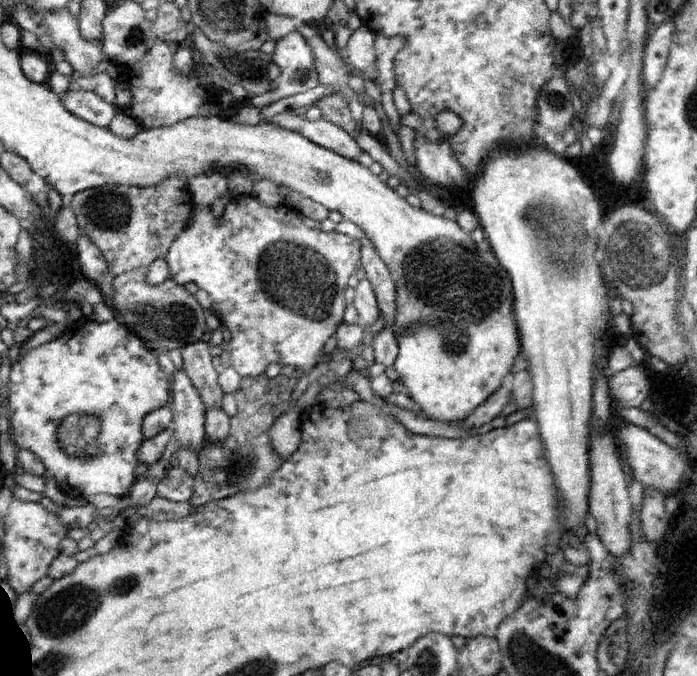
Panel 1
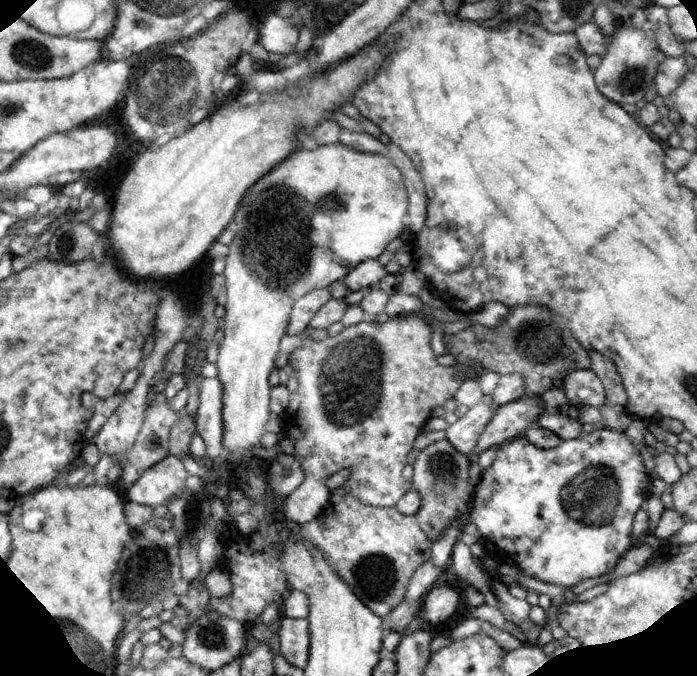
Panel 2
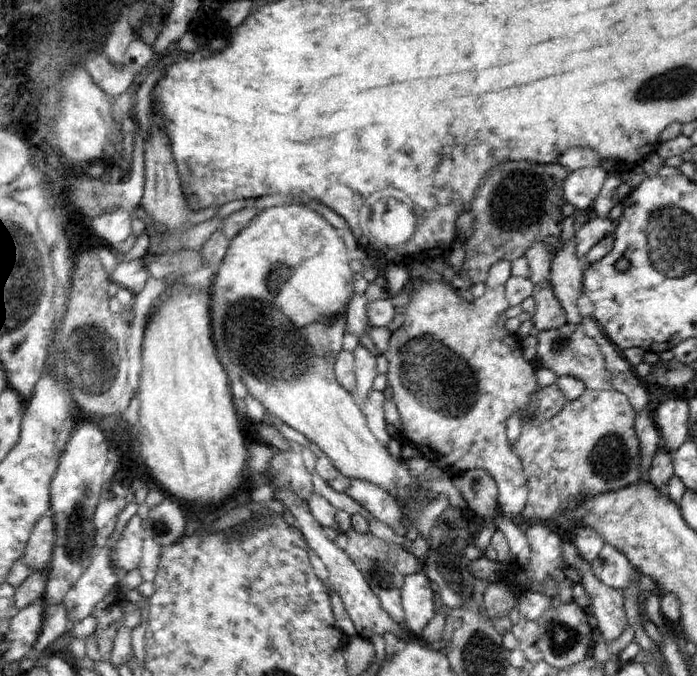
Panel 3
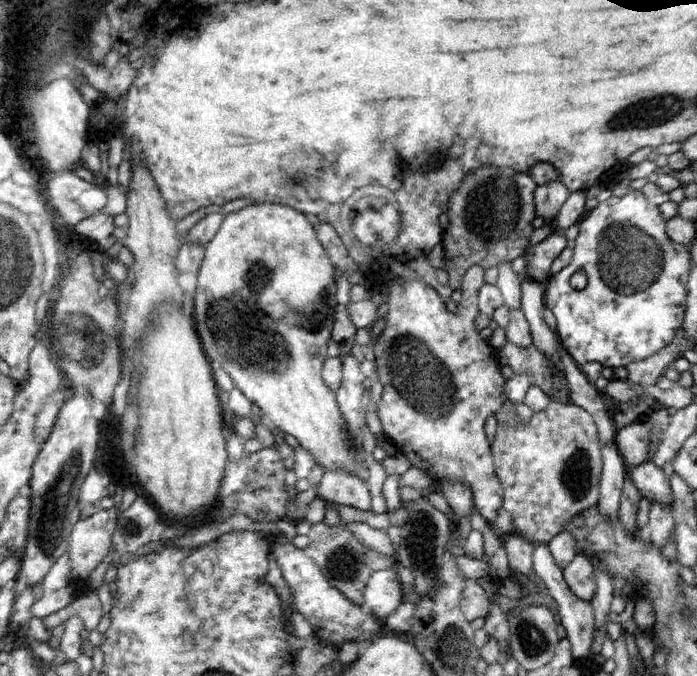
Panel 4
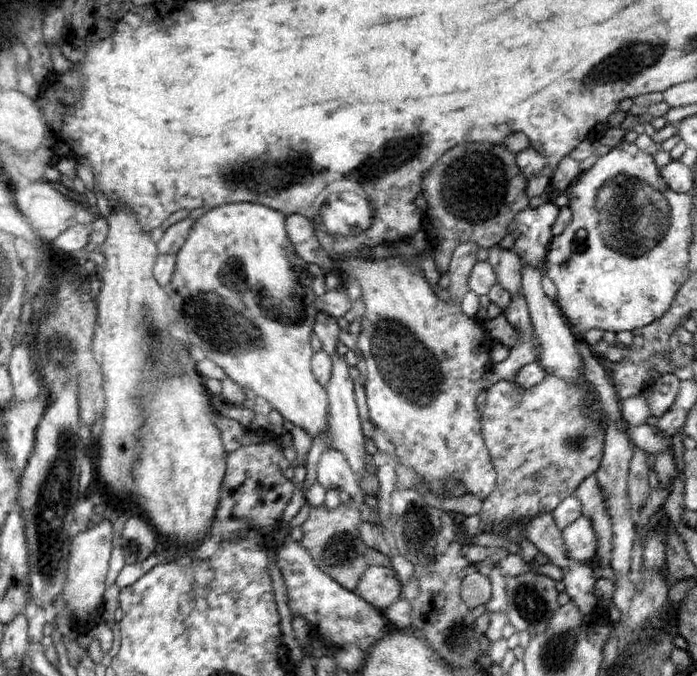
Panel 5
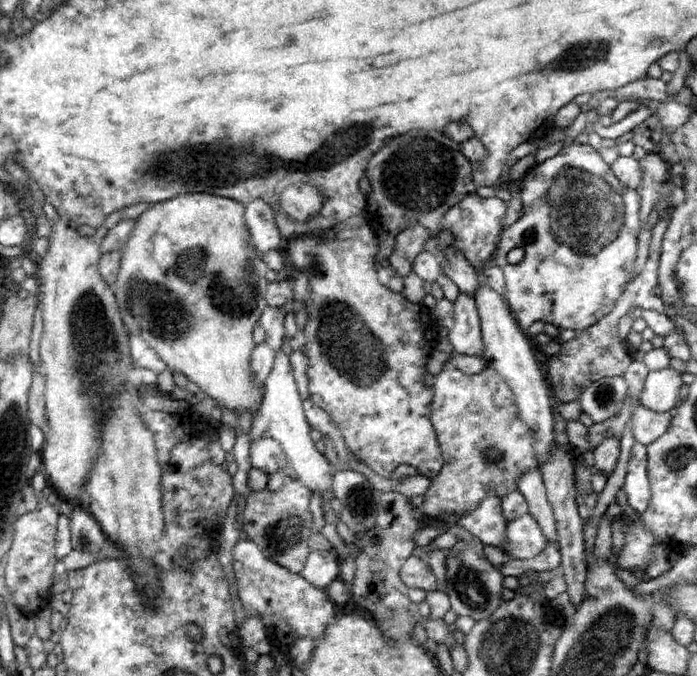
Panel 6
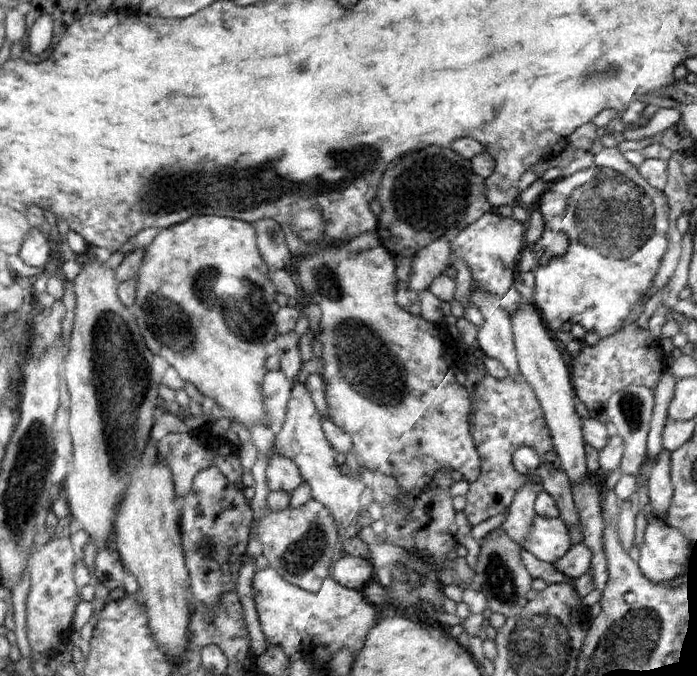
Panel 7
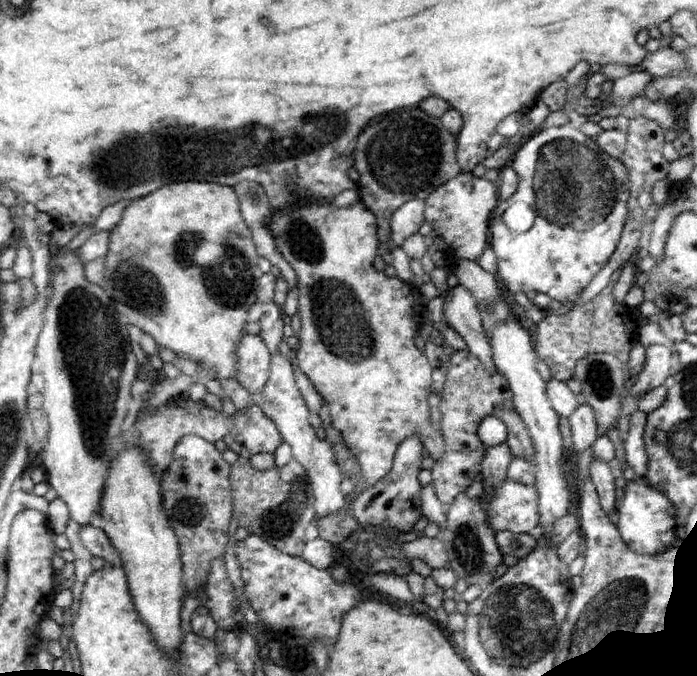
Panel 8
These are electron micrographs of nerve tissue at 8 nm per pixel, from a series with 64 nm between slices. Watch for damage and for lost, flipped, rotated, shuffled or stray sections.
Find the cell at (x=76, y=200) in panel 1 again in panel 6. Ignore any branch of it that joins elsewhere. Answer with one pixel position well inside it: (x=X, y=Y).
(x=474, y=414)

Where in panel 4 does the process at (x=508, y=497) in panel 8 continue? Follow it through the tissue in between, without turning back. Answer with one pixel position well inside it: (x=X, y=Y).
(x=579, y=576)

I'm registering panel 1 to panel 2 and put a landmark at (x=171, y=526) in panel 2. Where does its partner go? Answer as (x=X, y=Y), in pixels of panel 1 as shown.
(x=253, y=54)

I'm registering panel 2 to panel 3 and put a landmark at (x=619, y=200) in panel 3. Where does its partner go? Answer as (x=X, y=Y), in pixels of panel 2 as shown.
(x=592, y=422)

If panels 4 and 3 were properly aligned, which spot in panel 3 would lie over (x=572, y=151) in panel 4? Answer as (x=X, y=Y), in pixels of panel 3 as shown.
(x=598, y=132)

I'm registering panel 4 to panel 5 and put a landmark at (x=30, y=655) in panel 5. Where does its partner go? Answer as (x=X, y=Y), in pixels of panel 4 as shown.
(x=14, y=620)

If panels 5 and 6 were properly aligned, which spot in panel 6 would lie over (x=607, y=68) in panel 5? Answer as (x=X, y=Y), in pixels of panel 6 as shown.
(x=557, y=65)

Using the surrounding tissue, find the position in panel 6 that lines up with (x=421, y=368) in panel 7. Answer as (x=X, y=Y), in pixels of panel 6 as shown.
(x=396, y=346)

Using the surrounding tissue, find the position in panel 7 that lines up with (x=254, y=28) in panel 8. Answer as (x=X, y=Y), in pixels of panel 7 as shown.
(x=281, y=67)

